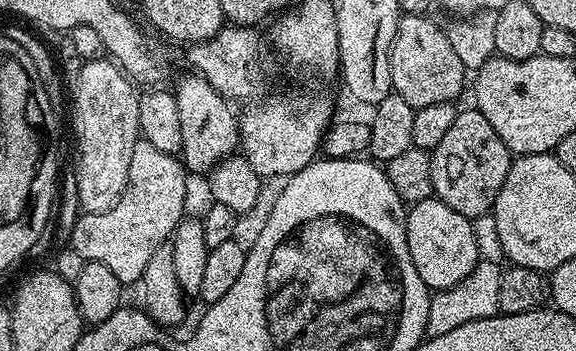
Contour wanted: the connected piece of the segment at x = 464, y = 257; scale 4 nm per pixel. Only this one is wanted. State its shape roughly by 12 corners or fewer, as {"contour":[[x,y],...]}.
{"contour":[[438,198],[403,220],[410,261],[433,292],[480,262],[472,220]]}

